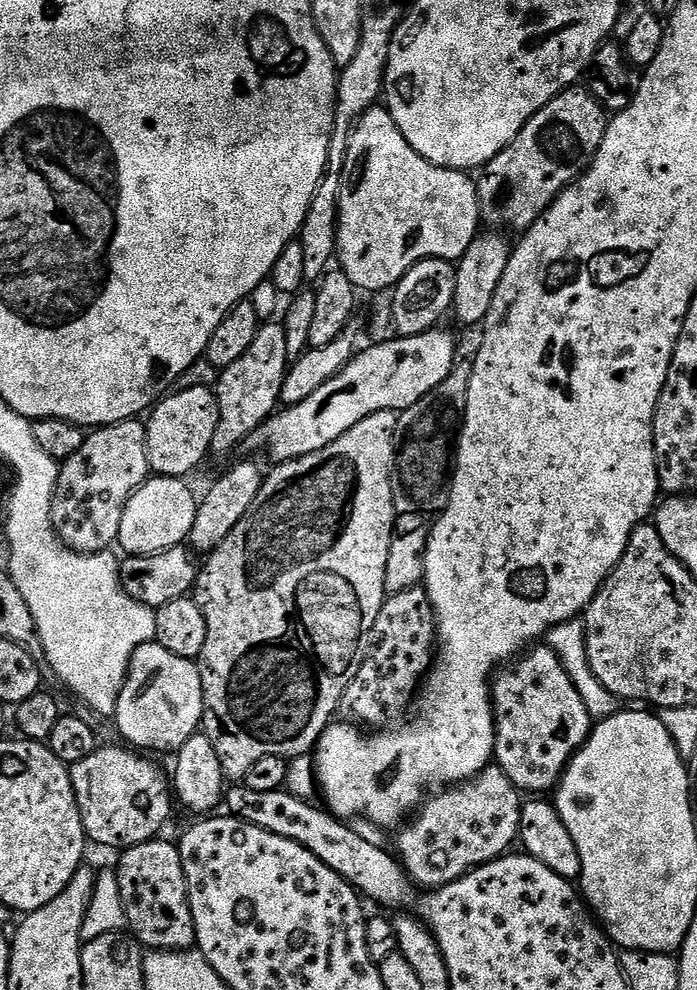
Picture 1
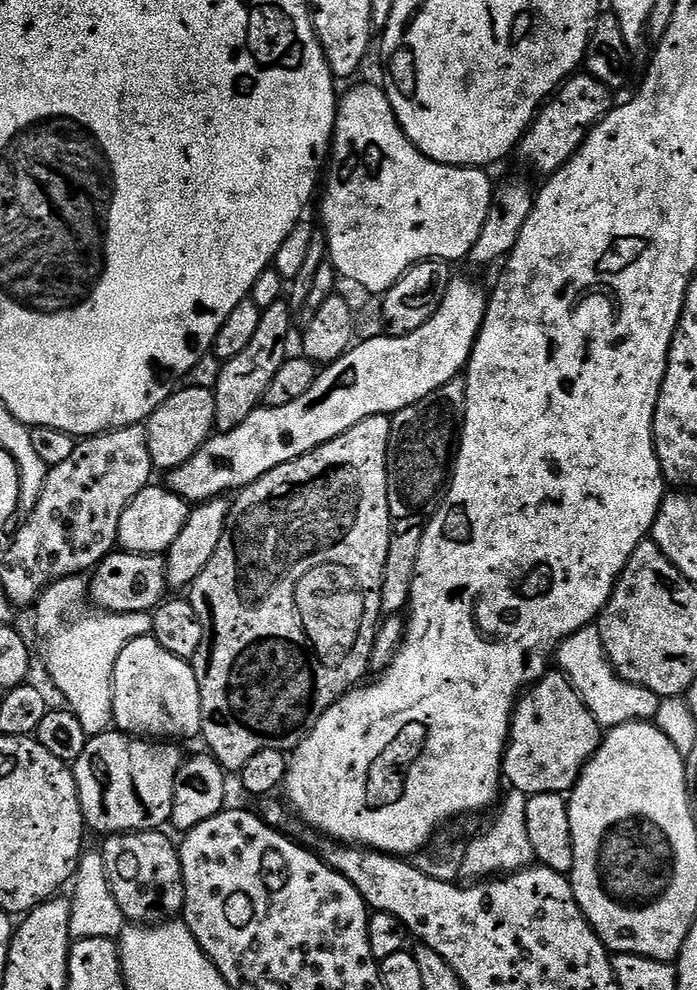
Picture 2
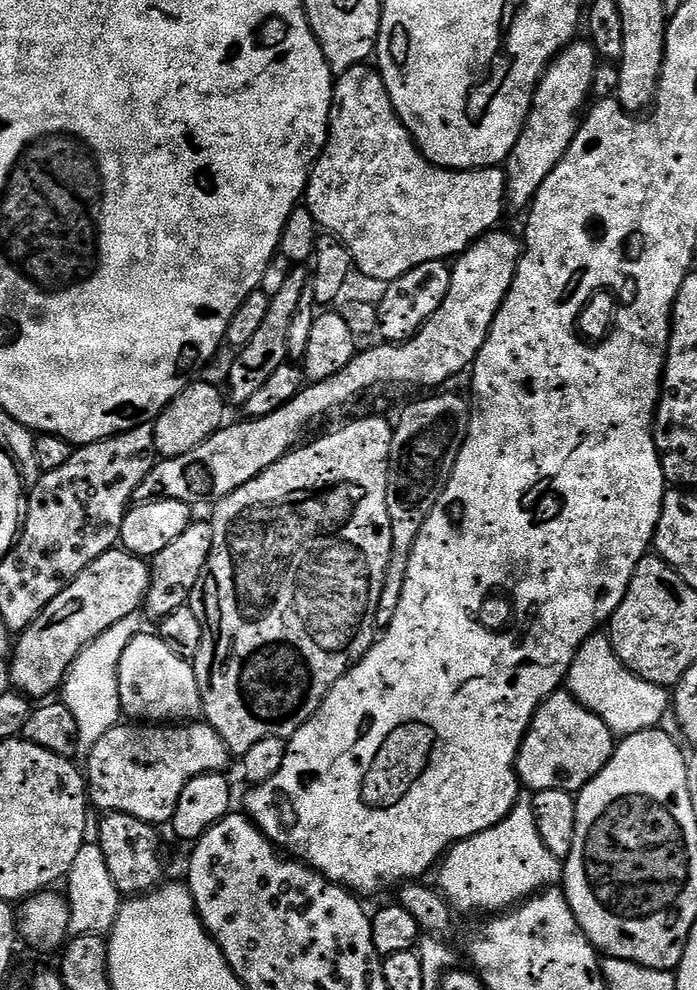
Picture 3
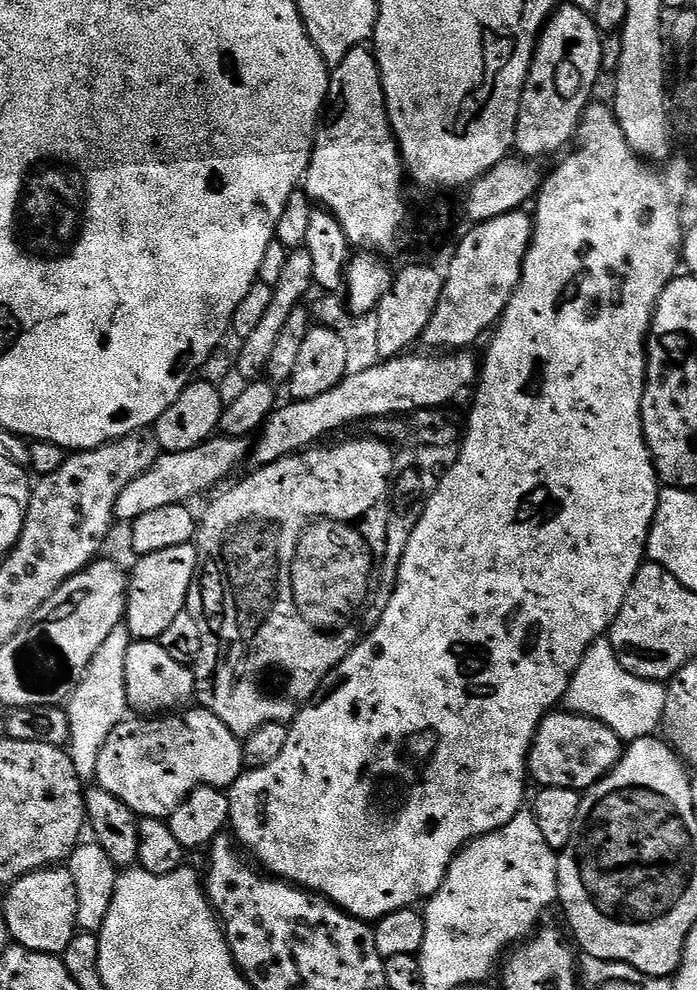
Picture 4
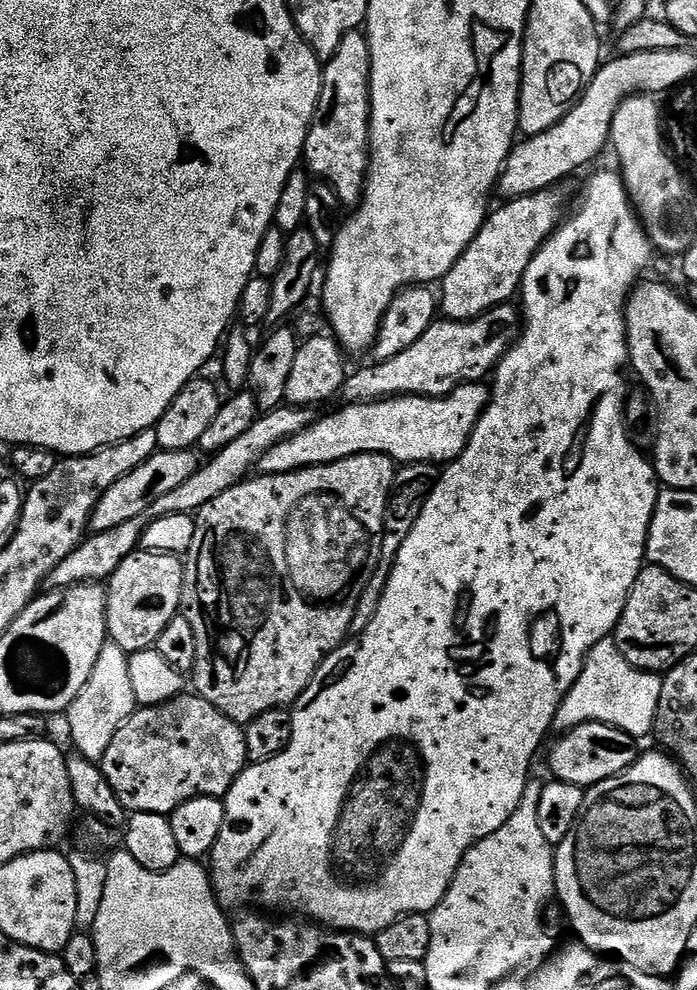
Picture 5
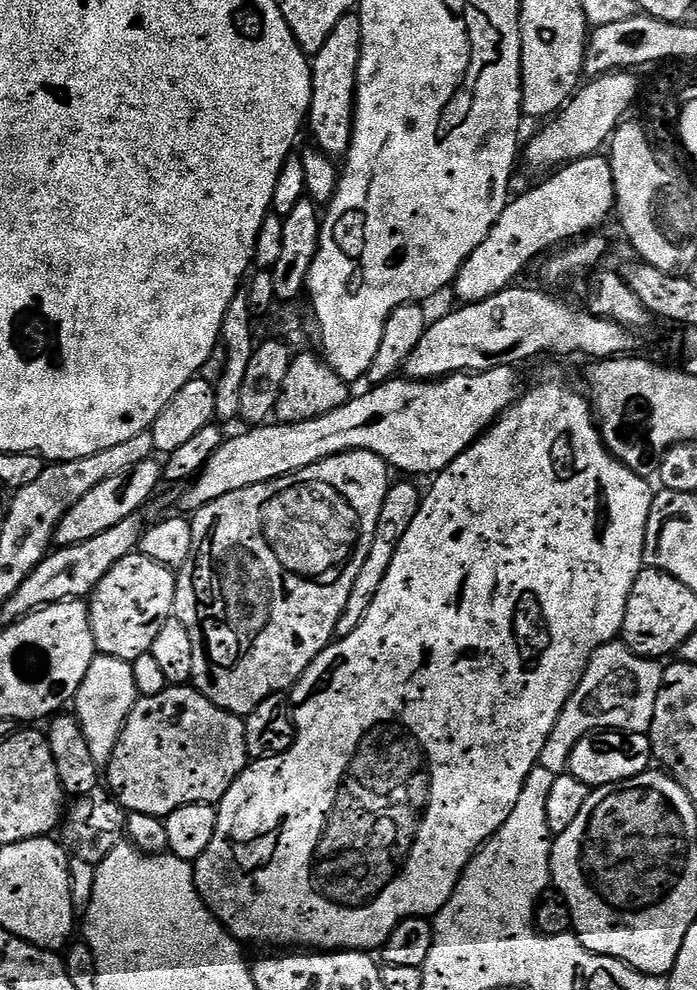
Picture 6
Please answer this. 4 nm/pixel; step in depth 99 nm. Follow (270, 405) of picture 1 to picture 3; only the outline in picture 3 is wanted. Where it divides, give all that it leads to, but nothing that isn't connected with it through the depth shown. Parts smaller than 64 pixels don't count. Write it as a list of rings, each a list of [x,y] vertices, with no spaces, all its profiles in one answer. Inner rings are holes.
[[[296,266],[291,269],[282,282],[282,290],[271,293],[270,310],[262,322],[262,326],[250,338],[250,342],[239,349],[234,358],[234,367],[230,370],[230,378],[226,385],[226,396],[236,406],[242,406],[264,383],[274,375],[278,366],[289,363],[288,339],[290,338],[290,322],[294,319],[294,309],[302,298],[302,290],[310,283],[310,272],[307,267]]]

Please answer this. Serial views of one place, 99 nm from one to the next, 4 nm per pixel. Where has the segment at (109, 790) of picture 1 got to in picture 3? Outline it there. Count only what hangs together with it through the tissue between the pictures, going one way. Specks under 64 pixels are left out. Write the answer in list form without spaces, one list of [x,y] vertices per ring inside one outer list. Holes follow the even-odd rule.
[[[124,722],[102,734],[92,751],[87,753],[86,760],[90,800],[95,807],[97,804],[101,808],[101,813],[121,812],[145,820],[153,826],[161,826],[160,824],[167,825],[171,821],[178,806],[178,798],[182,790],[186,790],[186,782],[202,774],[223,773],[228,760],[230,761],[230,753],[218,730],[211,728],[207,722],[180,722],[175,726],[137,726],[132,722]]]

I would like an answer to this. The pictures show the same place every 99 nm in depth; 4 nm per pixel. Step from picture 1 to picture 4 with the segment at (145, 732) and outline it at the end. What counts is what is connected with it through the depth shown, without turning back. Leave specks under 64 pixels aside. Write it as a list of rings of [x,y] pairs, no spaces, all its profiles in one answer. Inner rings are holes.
[[[137,640],[126,650],[126,698],[133,713],[144,718],[171,713],[187,705],[187,700],[193,699],[195,691],[196,678],[193,669],[182,662],[174,662],[174,658],[170,658],[170,654],[162,650],[159,642]]]

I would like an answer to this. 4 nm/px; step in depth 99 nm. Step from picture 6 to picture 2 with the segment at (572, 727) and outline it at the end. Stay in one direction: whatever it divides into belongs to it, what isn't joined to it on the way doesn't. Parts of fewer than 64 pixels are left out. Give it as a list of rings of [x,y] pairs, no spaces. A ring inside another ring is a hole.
[[[595,623],[582,626],[582,630],[566,637],[557,648],[554,660],[570,686],[574,686],[590,714],[594,714],[601,729],[617,728],[635,720],[655,721],[661,697],[642,686],[626,682],[616,673],[602,646],[602,634]]]

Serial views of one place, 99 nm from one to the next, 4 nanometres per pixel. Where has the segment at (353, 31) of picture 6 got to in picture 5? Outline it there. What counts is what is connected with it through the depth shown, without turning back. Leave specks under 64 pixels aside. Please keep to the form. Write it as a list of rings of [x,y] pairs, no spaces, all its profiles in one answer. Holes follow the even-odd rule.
[[[363,31],[347,32],[338,46],[338,50],[326,61],[322,71],[320,101],[316,104],[316,113],[312,116],[312,124],[306,134],[303,163],[313,172],[317,181],[330,185],[336,191],[341,205],[355,205],[361,199],[362,189],[368,174],[368,115],[370,114],[370,98],[368,97],[368,79],[370,78],[370,52],[368,37]]]

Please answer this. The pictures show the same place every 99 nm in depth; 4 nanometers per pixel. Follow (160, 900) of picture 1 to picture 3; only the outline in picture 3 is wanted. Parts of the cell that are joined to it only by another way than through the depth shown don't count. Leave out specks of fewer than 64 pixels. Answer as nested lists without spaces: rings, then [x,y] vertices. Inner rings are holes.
[[[110,812],[99,818],[100,829],[97,830],[95,839],[102,854],[106,854],[106,866],[110,866],[110,878],[114,878],[114,886],[119,890],[121,897],[142,896],[145,892],[159,888],[165,876],[164,864],[160,861],[160,840],[156,837],[157,829],[145,820],[121,812]]]

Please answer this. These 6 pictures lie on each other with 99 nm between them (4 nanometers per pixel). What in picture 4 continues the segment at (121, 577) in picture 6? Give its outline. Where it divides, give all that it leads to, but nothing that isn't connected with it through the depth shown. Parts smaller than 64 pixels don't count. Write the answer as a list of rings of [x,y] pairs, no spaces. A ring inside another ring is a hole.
[[[195,543],[182,546],[170,546],[170,550],[158,550],[154,554],[146,554],[135,561],[128,577],[128,597],[123,623],[133,641],[159,641],[166,629],[178,618],[178,614],[186,611],[188,591],[196,578],[199,569],[198,550]]]

